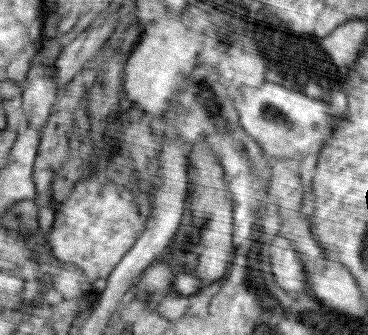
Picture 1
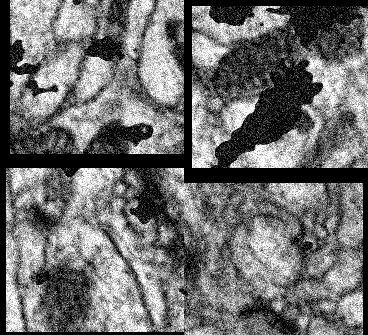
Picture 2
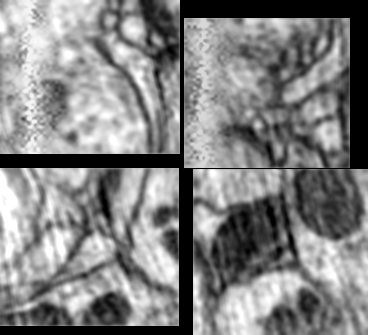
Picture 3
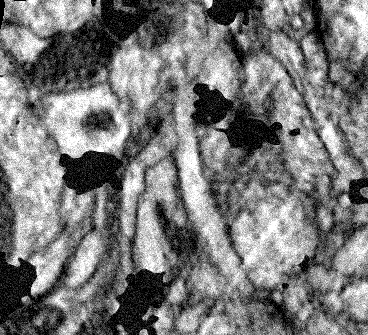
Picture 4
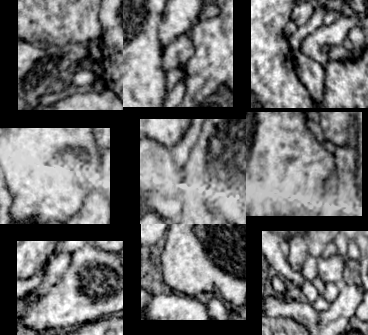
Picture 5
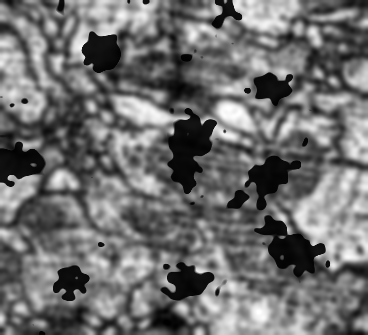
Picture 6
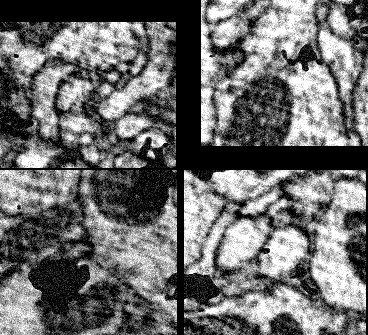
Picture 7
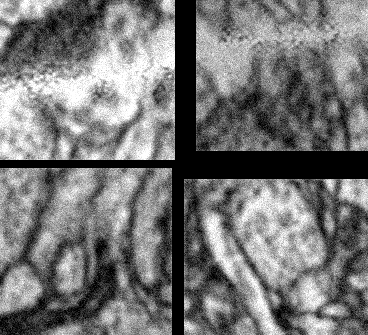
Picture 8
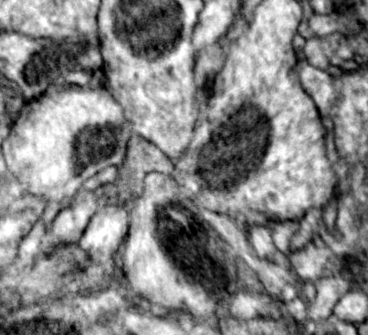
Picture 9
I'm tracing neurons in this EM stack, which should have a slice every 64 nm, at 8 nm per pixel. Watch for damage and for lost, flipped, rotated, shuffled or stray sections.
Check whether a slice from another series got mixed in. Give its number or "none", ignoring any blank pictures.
6

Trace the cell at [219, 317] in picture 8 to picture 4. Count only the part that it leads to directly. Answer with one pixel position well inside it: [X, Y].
[205, 276]

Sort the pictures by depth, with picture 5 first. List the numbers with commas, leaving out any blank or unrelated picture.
5, 9, 7, 3, 2, 4, 1, 8

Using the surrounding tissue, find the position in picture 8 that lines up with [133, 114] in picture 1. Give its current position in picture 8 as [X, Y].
[243, 99]

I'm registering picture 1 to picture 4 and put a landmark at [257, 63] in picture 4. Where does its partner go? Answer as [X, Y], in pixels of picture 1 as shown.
[110, 60]

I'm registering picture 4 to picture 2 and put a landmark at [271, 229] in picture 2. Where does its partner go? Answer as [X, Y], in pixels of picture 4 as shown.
[279, 211]

